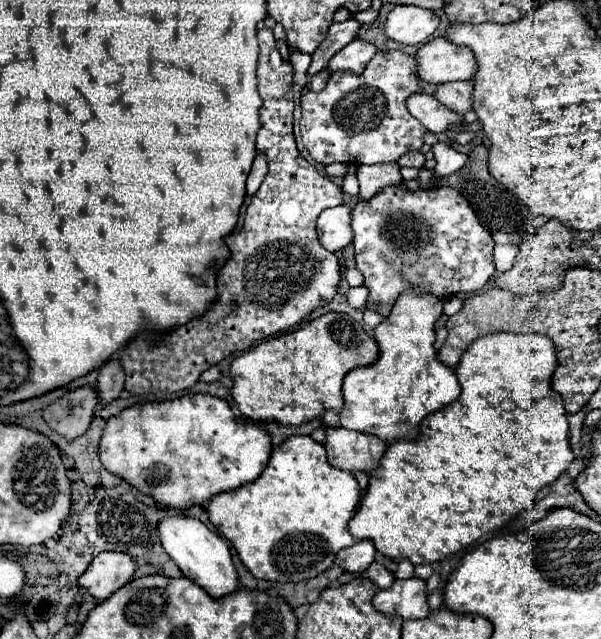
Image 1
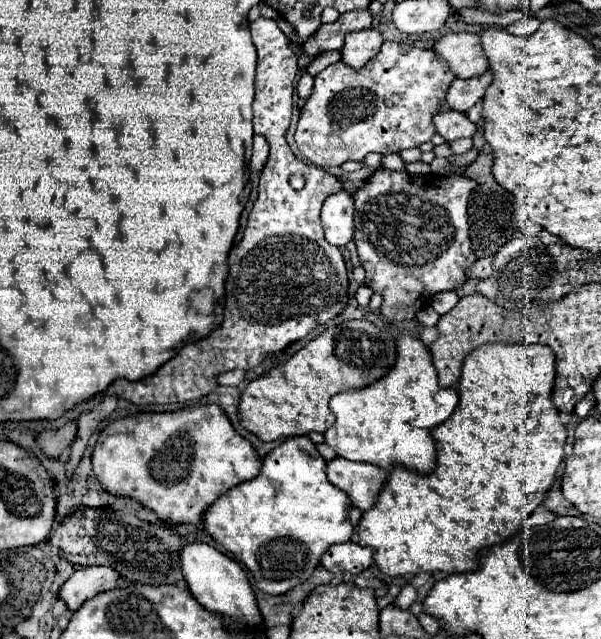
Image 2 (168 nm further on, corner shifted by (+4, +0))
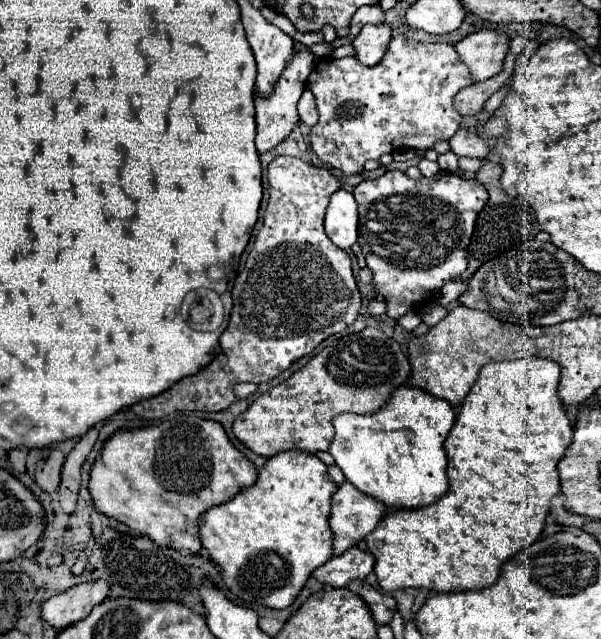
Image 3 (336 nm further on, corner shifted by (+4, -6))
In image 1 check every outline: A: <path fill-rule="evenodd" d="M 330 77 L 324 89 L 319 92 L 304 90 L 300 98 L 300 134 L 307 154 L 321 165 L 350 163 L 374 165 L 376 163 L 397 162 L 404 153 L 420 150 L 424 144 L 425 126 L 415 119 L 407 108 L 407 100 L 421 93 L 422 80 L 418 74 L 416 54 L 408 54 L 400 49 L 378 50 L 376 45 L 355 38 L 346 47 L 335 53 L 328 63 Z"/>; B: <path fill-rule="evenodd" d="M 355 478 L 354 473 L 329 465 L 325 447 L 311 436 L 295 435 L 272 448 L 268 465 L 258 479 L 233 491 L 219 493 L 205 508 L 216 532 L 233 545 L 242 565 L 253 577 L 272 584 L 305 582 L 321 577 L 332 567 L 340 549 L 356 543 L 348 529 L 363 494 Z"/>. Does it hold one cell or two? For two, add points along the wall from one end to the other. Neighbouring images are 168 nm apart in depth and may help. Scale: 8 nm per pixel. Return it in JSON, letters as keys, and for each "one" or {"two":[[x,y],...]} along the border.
{"A":{"two":[[377,49],[360,73],[349,70],[334,70],[330,74]]},"B":"one"}

